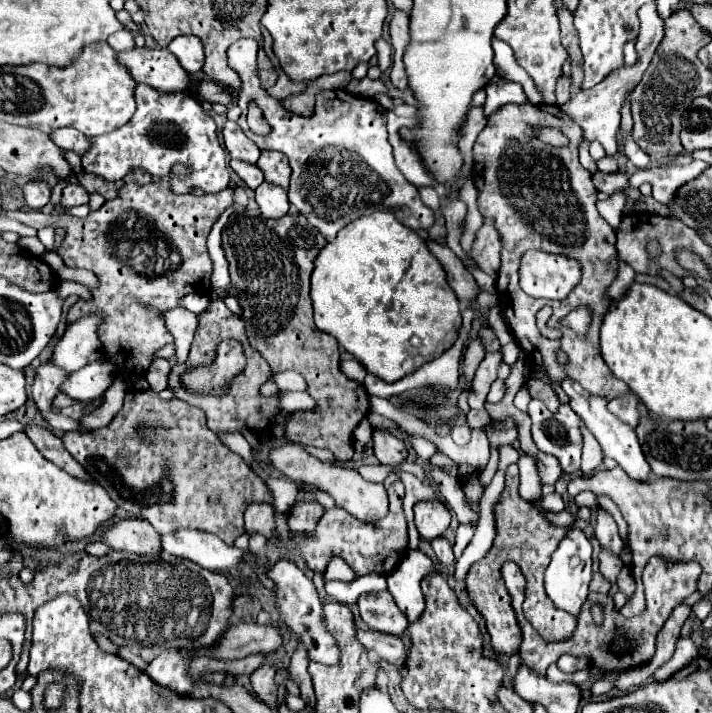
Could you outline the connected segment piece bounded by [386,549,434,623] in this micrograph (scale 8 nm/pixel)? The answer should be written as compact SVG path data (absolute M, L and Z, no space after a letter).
M410 549L398 561L398 567L394 567L390 575L386 575L388 591L394 595L396 605L406 613L410 623L414 623L424 611L424 595L420 583L432 571L434 571L434 561L426 553Z

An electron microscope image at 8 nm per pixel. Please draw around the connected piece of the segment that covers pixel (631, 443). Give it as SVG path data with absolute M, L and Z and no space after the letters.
M566 379L566 381L562 383L562 389L564 389L564 393L570 397L570 407L574 409L574 413L584 421L584 425L590 429L590 433L592 433L592 435L596 437L596 441L600 443L600 447L602 447L602 451L604 451L604 457L614 459L614 461L630 475L630 479L640 481L640 483L650 481L650 465L646 463L646 457L644 457L644 453L642 453L642 449L640 449L640 443L638 443L638 437L634 435L634 431L632 431L626 423L622 423L620 419L616 419L614 415L608 413L608 409L606 409L606 399L590 395L590 393L584 391L576 381L570 381L570 379Z

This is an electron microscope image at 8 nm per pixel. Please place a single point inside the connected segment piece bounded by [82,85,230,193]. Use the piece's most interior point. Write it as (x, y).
(168, 128)

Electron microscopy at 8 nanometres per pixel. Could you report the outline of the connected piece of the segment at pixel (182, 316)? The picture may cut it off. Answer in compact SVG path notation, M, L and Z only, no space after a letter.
M182 307L170 309L166 313L162 313L162 319L166 323L166 327L170 329L170 335L174 337L174 345L176 345L176 365L178 363L186 363L188 359L188 349L196 331L196 323L198 317Z

